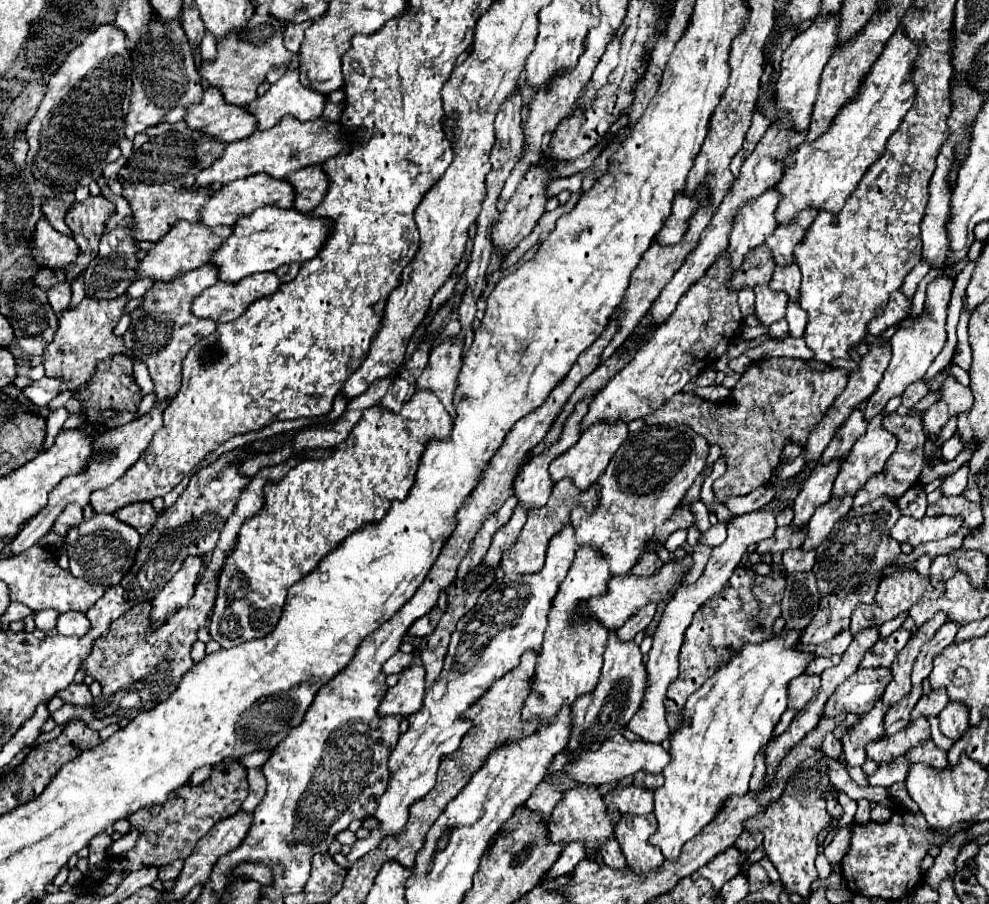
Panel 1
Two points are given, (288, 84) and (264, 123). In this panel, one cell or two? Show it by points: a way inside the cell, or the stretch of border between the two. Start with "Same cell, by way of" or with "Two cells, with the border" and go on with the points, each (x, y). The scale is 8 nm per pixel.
Same cell, by way of (272, 103)

